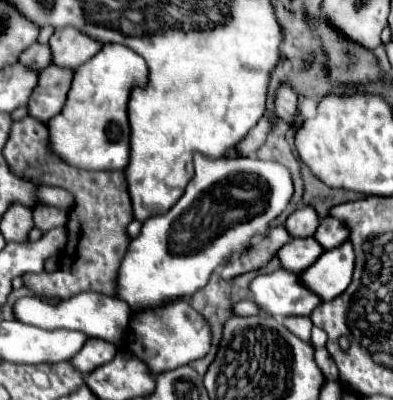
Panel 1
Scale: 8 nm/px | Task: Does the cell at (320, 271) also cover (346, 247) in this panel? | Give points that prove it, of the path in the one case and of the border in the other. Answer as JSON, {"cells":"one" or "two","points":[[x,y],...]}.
{"cells":"one","points":[[320,270],[332,267],[349,262]]}

